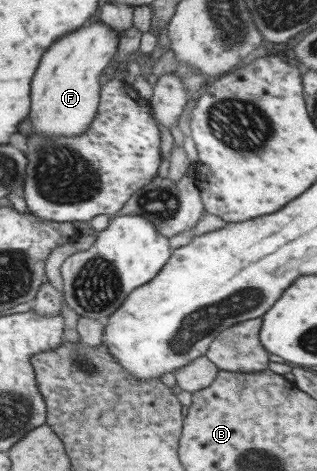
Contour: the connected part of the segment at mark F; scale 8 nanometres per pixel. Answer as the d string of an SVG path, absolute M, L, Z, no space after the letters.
M103 21L83 25L71 34L57 40L43 64L39 66L39 76L35 76L33 92L33 126L44 135L68 137L85 133L98 115L102 99L101 74L106 71L119 50L119 33Z

